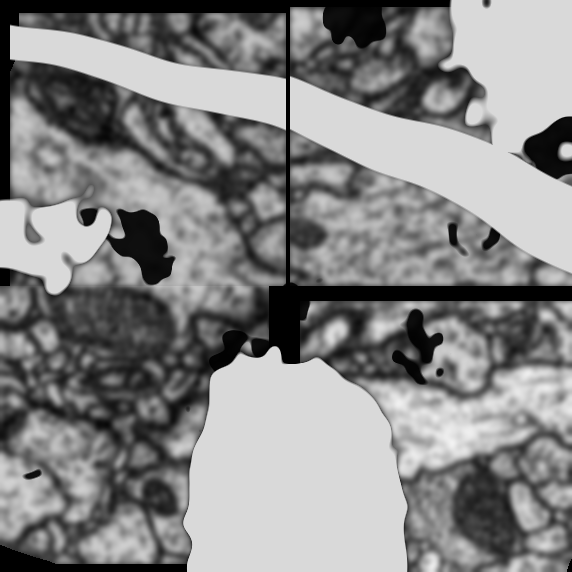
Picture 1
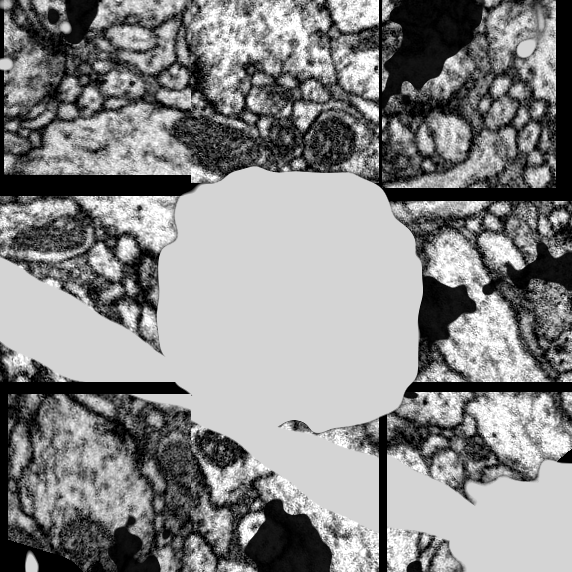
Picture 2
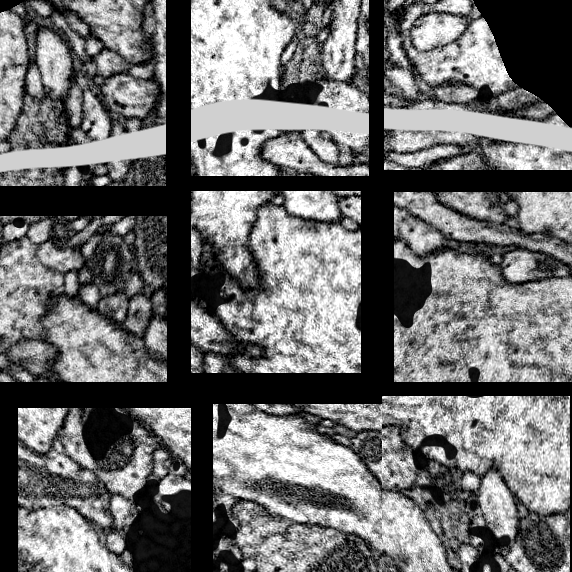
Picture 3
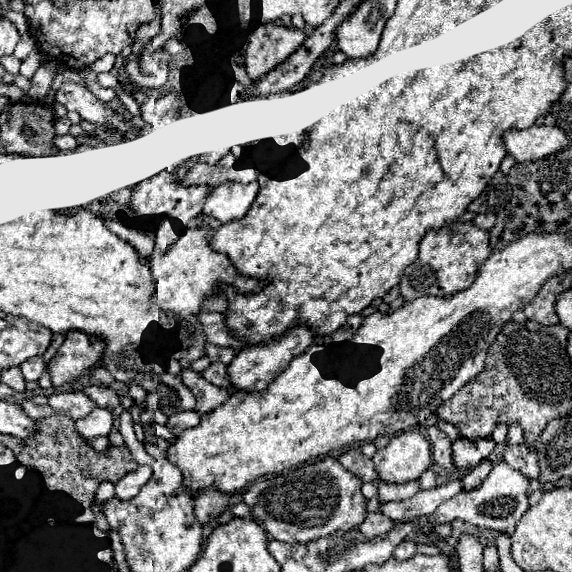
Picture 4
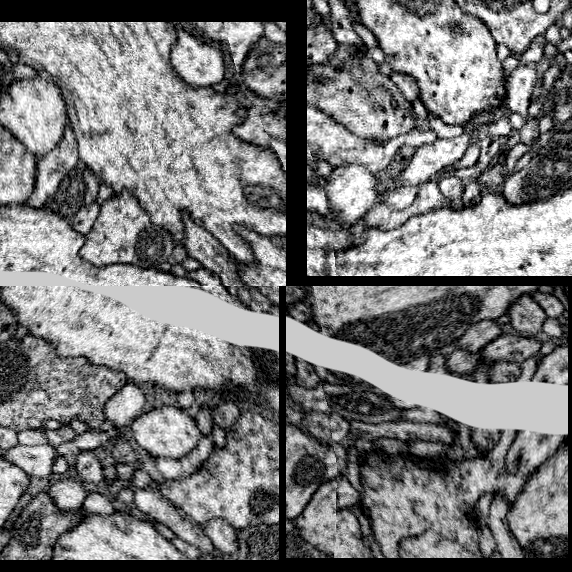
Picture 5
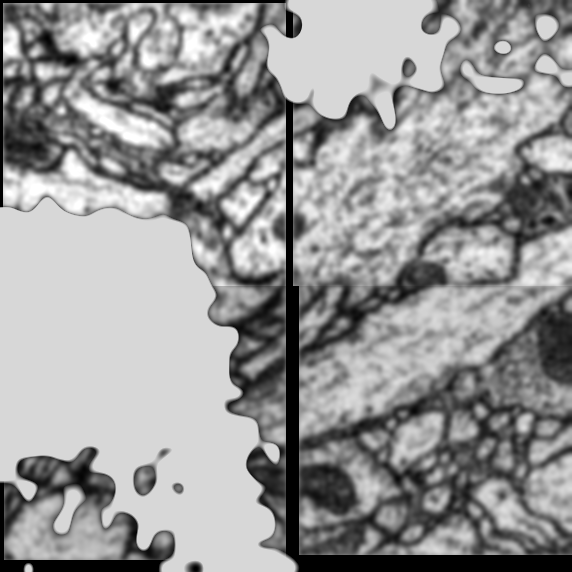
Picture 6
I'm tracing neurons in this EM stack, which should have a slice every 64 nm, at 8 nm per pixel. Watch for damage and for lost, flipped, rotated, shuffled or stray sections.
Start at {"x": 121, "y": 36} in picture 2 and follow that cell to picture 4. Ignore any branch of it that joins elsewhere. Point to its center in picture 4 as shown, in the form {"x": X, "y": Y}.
{"x": 7, "y": 417}

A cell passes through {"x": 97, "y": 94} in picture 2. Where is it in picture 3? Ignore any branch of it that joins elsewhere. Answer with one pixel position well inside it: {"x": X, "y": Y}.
{"x": 108, "y": 63}

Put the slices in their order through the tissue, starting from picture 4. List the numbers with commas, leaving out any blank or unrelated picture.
4, 3, 6, 1, 5, 2

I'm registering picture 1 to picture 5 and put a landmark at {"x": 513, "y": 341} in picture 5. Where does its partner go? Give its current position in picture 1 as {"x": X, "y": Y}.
{"x": 17, "y": 339}

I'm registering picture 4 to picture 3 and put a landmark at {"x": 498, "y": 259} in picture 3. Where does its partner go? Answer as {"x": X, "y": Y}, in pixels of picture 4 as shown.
{"x": 343, "y": 57}

